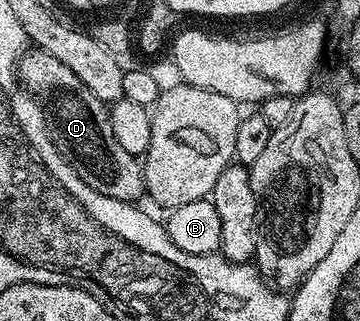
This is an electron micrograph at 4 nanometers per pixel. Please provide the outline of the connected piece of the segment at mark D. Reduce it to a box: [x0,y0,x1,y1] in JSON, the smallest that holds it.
[19,48,145,202]

